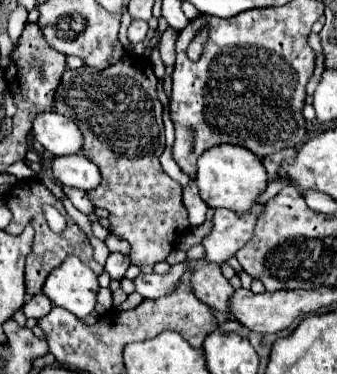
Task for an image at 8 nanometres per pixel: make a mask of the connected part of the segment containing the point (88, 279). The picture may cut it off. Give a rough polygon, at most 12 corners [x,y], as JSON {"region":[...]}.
{"region":[[76,255],[42,293],[76,317],[94,311],[98,277]]}

